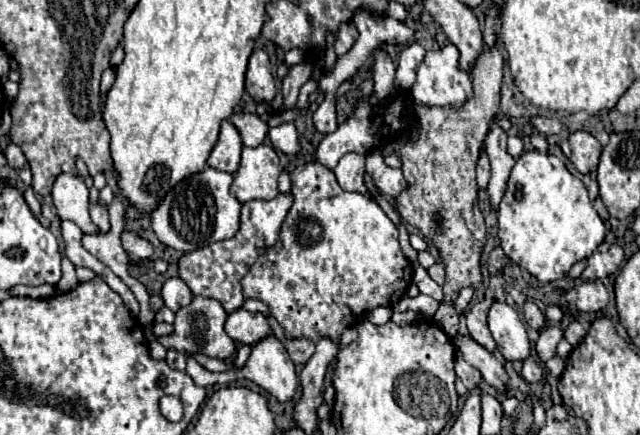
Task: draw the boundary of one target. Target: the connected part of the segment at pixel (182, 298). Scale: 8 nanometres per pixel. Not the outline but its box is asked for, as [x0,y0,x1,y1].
[162,278,192,312]

